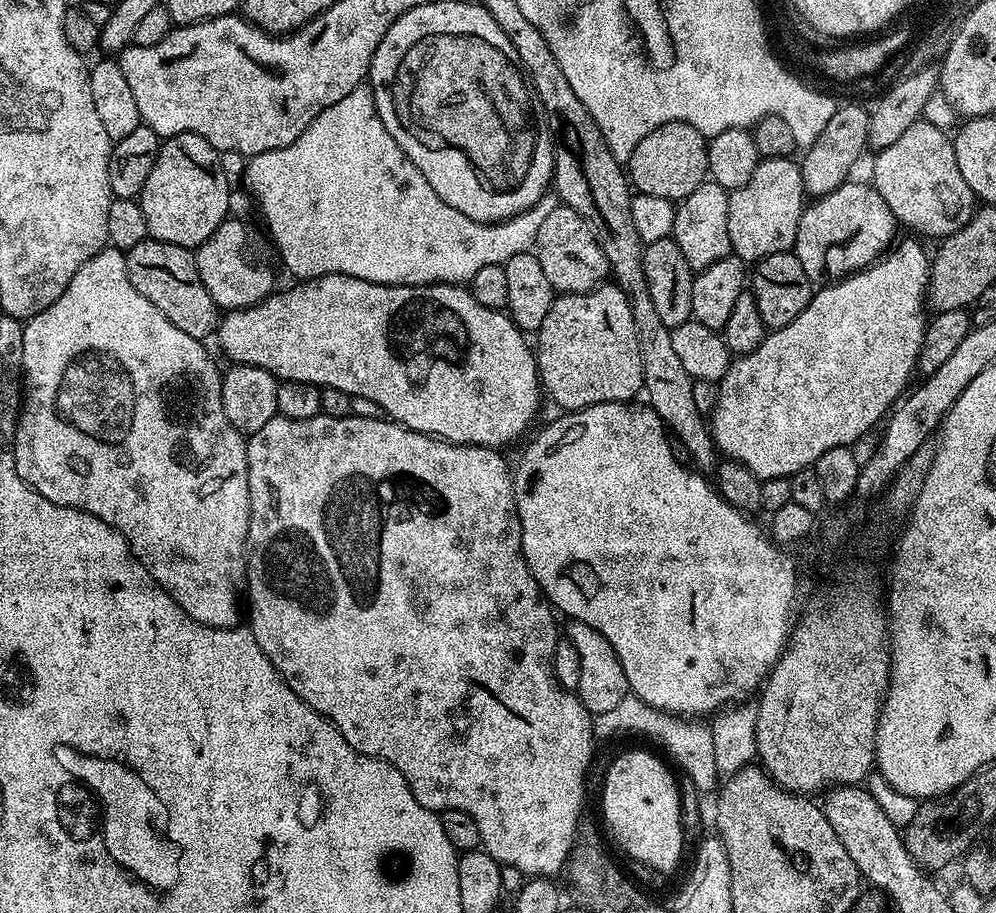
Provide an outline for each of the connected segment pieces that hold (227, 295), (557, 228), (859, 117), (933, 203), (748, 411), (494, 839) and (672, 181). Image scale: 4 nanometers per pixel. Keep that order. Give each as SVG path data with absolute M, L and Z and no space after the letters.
M223 220L218 230L195 249L194 255L198 278L202 278L202 286L206 286L210 298L214 298L217 309L249 308L261 304L277 287L276 272L264 261L264 252L260 249L260 236L244 220Z
M558 206L538 226L534 251L550 286L557 293L588 292L609 279L608 259L602 246L596 241L591 224L576 213L573 208Z
M863 103L843 104L834 110L826 130L803 153L804 160L799 161L802 170L802 182L809 197L819 198L830 194L839 184L845 183L852 172L852 167L860 160L860 155L868 148L869 119L864 119Z
M921 118L898 137L894 146L879 149L875 156L870 183L882 194L882 202L890 206L897 225L943 238L962 230L972 220L978 197L966 186L962 170L958 170L958 158L947 131Z
M902 240L876 263L869 264L868 267L860 269L859 272L853 272L851 276L845 276L842 280L821 287L824 288L821 292L820 289L813 291L812 300L806 306L806 310L802 310L802 314L798 314L798 318L794 318L794 322L790 322L790 326L782 326L769 331L763 342L754 351L737 355L729 363L726 374L718 382L716 409L710 414L712 438L716 441L717 449L725 457L742 462L763 481L779 476L793 476L798 470L813 467L819 456L826 454L826 450L855 445L855 440L862 439L876 423L879 425L896 407L898 401L909 391L910 385L913 383L912 372L914 376L920 359L920 348L924 345L926 329L924 308L926 312L928 273L930 271L930 256L929 253L924 253L923 246L916 240Z
M278 414L278 415L277 415L277 416L275 416L275 417L274 417L274 418L270 418L270 422L266 422L266 426L262 426L262 430L258 430L258 431L257 431L257 432L253 432L253 433L251 433L251 435L249 435L249 436L248 436L248 437L247 437L247 440L246 440L246 443L247 443L247 446L248 446L248 489L249 489L249 490L250 490L250 510L251 510L251 511L252 511L252 517L251 517L251 518L250 518L250 526L249 526L249 527L248 527L248 547L247 547L247 549L246 549L246 620L247 620L247 623L248 623L248 624L249 624L249 625L250 625L250 627L251 627L251 630L252 630L252 633L253 633L253 634L254 634L254 638L255 638L255 639L256 639L256 641L257 641L257 642L258 642L258 646L262 646L262 650L263 650L263 651L264 651L264 653L265 653L265 654L266 654L266 658L270 658L270 662L271 662L271 663L272 663L272 665L274 665L274 666L275 666L275 668L277 668L277 669L278 669L278 671L280 671L280 676L281 676L281 677L282 677L282 679L284 679L284 681L285 681L285 682L286 682L286 683L288 683L288 685L289 685L289 686L290 686L290 690L294 690L294 694L298 694L298 698L302 698L302 702L306 702L306 703L307 703L307 704L309 704L309 706L311 706L311 707L312 707L312 709L314 709L314 710L315 710L315 712L317 712L317 713L318 713L318 714L322 714L322 715L323 715L323 716L325 716L325 717L326 717L326 718L327 718L327 720L329 720L329 721L330 721L330 722L331 722L331 723L332 723L332 724L333 724L333 725L334 725L334 726L335 726L335 727L336 727L336 729L338 729L338 730L339 730L339 732L340 732L340 733L341 733L341 734L342 734L342 738L346 738L346 742L350 742L350 746L354 746L354 750L358 750L358 751L359 751L359 752L361 752L361 753L362 753L362 754L366 754L366 755L367 755L367 756L373 756L373 757L374 757L374 758L378 758L378 759L379 759L379 760L386 760L386 761L388 761L388 763L389 763L389 764L393 764L393 765L394 765L394 767L395 767L395 768L396 768L396 769L398 769L398 771L400 771L400 772L401 772L401 774L403 774L403 776L404 776L404 777L405 777L405 778L406 778L406 782L407 782L407 783L408 783L408 785L409 785L409 786L410 786L410 790L411 790L411 791L412 791L412 793L413 793L413 794L414 794L414 798L418 798L418 802L422 802L422 806L426 806L426 807L427 807L427 808L429 808L429 810L430 810L430 811L431 811L431 812L435 812L435 813L437 813L437 814L439 814L439 813L442 813L442 812L444 812L444 811L446 811L446 809L447 809L447 808L453 808L453 809L454 809L454 810L466 810L466 814L470 814L470 818L474 818L474 822L478 822L478 832L479 832L479 834L480 834L480 843L481 843L481 845L482 845L482 848L483 848L483 851L486 851L486 852L489 852L489 854L491 854L491 855L492 855L492 857L493 857L493 858L494 858L494 859L495 859L495 860L496 860L496 861L497 861L497 862L498 862L498 863L500 863L500 865L502 865L502 864L505 864L505 865L506 865L506 866L518 866L518 870L522 870L522 871L523 871L523 872L524 872L524 874L525 874L525 877L528 877L528 878L531 878L531 877L533 877L533 876L546 876L546 877L549 877L549 878L556 878L556 877L559 877L559 875L558 875L558 874L559 874L559 872L560 872L560 875L561 875L561 873L563 873L563 872L564 872L564 871L565 871L565 868L566 868L566 865L567 865L567 862L568 862L568 856L569 856L569 855L570 855L570 854L571 854L571 850L572 850L572 845L573 845L573 844L574 844L574 843L575 843L575 841L576 841L576 837L577 837L577 829L578 829L578 827L579 827L579 826L580 826L580 825L581 825L581 824L582 824L582 818L580 818L580 811L582 811L582 810L583 810L583 808L584 808L584 779L586 779L586 778L587 778L587 776L588 776L588 767L590 767L590 766L591 766L591 764L592 764L592 747L594 747L594 746L595 746L595 744L596 744L596 745L597 745L597 744L598 744L598 740L597 740L597 738L596 738L596 736L594 736L594 735L593 735L593 715L592 715L592 713L591 713L591 712L588 712L588 711L587 711L587 710L586 710L586 706L582 706L582 702L581 702L581 701L580 701L580 698L579 698L579 696L577 696L577 695L576 695L576 693L575 693L575 691L572 691L572 690L569 690L569 689L567 689L567 688L563 688L563 687L562 687L562 685L560 685L560 684L559 684L559 683L558 683L558 681L556 681L556 675L555 675L555 674L554 674L554 670L553 670L553 669L552 669L552 659L553 659L553 658L554 658L554 650L555 650L555 649L556 649L556 641L557 641L557 639L558 639L558 633L556 633L556 620L555 620L555 618L556 618L556 619L557 619L557 617L556 617L556 616L555 616L555 615L554 615L554 609L553 609L553 607L552 607L552 605L551 605L551 604L549 604L549 603L548 603L548 598L547 598L547 596L545 596L545 595L544 595L544 593L543 593L543 592L541 592L541 590L540 590L540 587L539 587L539 586L538 586L538 582L537 582L537 581L536 581L536 580L535 580L535 579L534 579L534 578L533 578L533 577L532 577L532 571L531 571L531 570L529 570L529 569L528 569L528 563L527 563L527 562L526 562L526 558L525 558L525 557L524 557L524 551L523 551L523 550L522 550L522 530L521 530L521 529L520 529L520 515L519 515L519 514L518 514L518 510L517 510L517 509L516 509L516 486L515 486L515 483L514 483L514 472L513 472L513 469L512 469L512 468L511 468L511 467L510 467L510 464L509 464L509 468L508 468L508 464L507 464L507 462L506 462L506 461L504 461L504 455L505 455L505 453L504 453L504 452L503 452L503 451L500 451L500 450L497 450L497 449L494 449L494 448L483 448L483 447L482 447L482 446L470 446L470 445L469 445L469 444L452 444L452 443L450 443L450 441L449 441L449 440L438 440L438 439L436 439L436 437L434 437L434 436L427 436L427 435L426 435L426 434L422 434L422 433L421 433L421 432L415 432L415 431L414 431L414 430L410 430L410 429L409 429L409 428L408 428L408 427L407 427L407 426L405 426L405 425L404 425L404 424L397 424L397 423L396 423L396 421L395 421L395 420L389 420L389 419L387 419L387 418L358 418L358 417L357 417L357 416L354 416L354 415L350 415L350 416L347 416L347 417L346 417L346 418L330 418L330 417L329 417L329 416L325 416L325 415L323 415L323 414L321 414L321 415L318 415L318 416L315 416L315 417L314 417L314 418L302 418L302 419L301 419L301 420L295 420L295 419L294 419L294 418L286 418L286 417L285 417L285 416L282 416L282 415L279 415L279 414Z
M666 122L666 126L650 130L650 134L634 146L626 172L636 192L655 194L673 202L682 201L694 194L708 176L708 140L686 122Z

